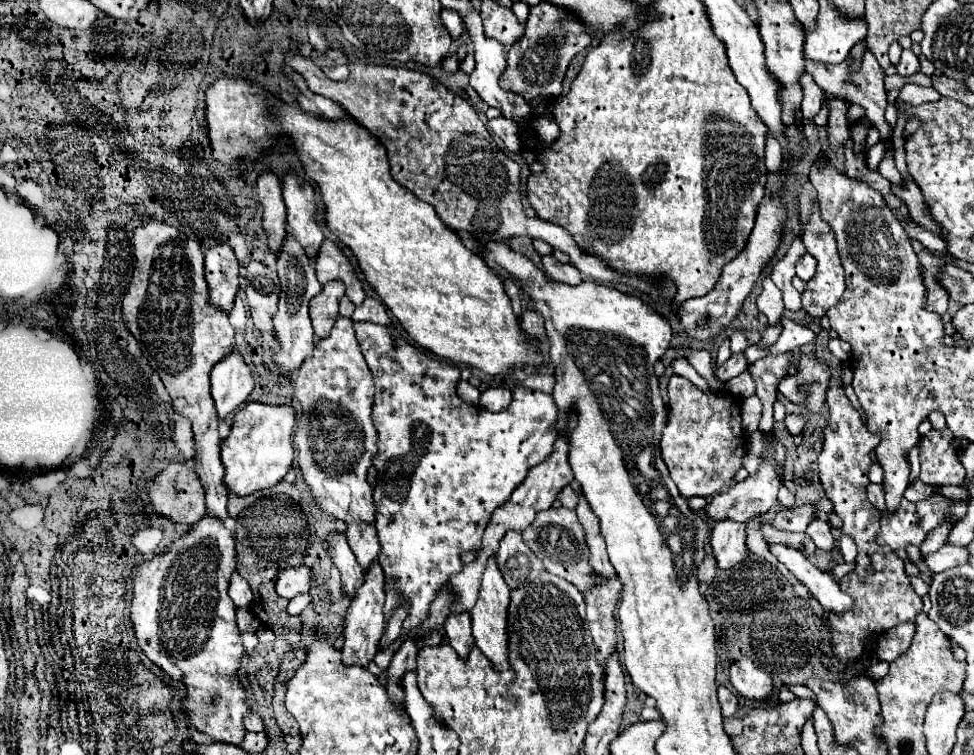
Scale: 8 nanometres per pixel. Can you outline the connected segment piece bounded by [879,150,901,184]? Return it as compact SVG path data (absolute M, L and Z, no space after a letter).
M887 150L887 156L883 158L883 162L879 164L879 174L881 176L885 176L889 182L893 182L893 184L901 184L901 174L899 174L899 170L895 168L895 162L893 162L893 158L891 158L891 150Z

